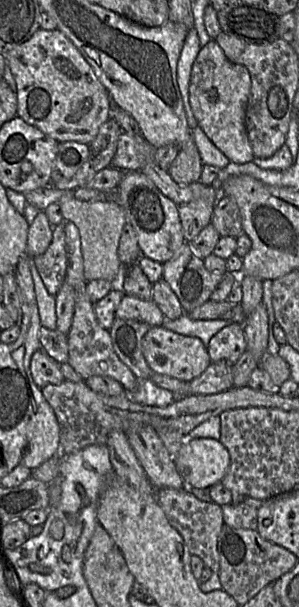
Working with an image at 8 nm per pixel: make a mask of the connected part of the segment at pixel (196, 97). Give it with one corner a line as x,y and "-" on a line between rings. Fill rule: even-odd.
215,40
201,47
191,70
191,109
198,127
235,164
249,163
255,158
245,127
245,111
250,90
251,77
246,67
230,62

